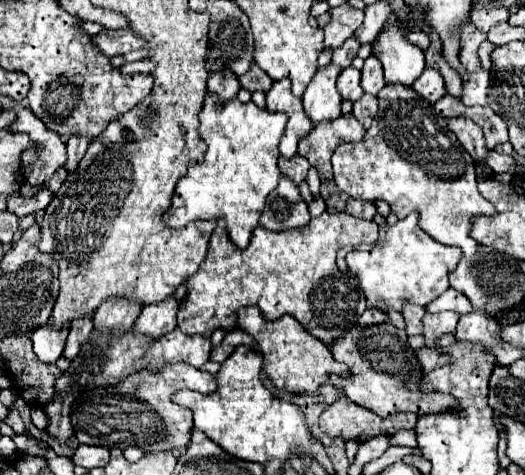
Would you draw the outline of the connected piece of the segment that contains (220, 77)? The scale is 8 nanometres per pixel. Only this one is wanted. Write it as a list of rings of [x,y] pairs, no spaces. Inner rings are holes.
[[[221,72],[221,74],[211,74],[209,76],[209,94],[215,94],[217,98],[221,100],[231,100],[237,96],[241,84],[237,80],[235,74],[229,74],[229,72]]]

